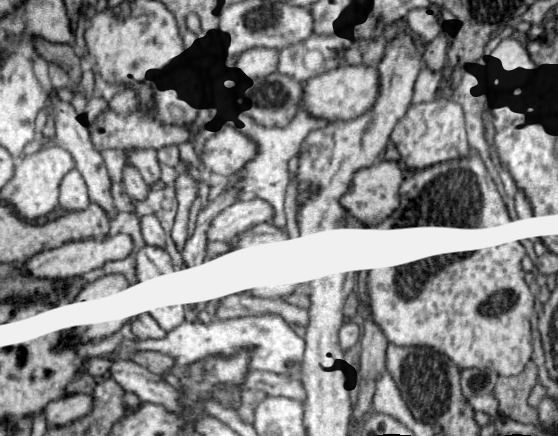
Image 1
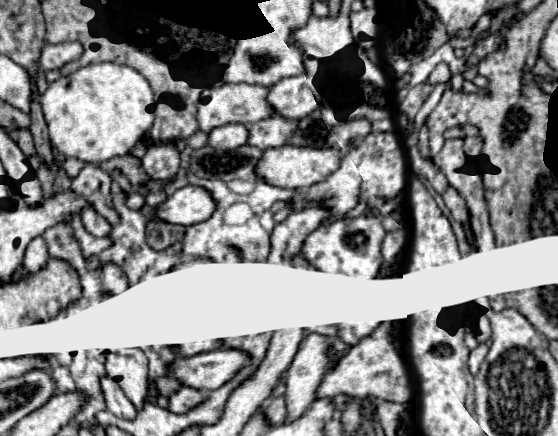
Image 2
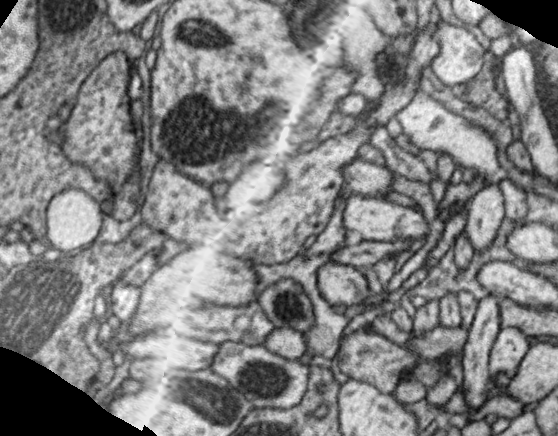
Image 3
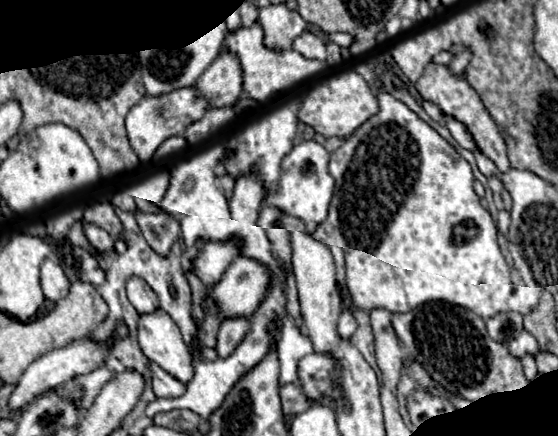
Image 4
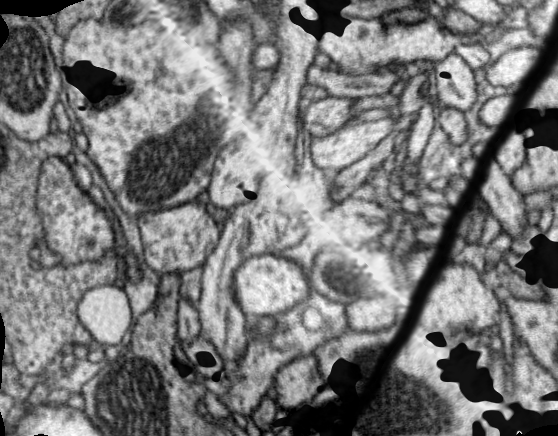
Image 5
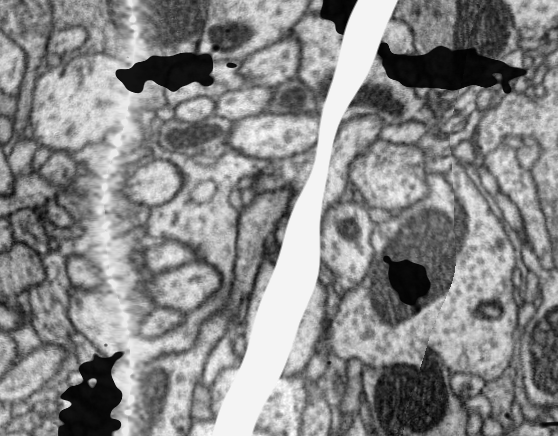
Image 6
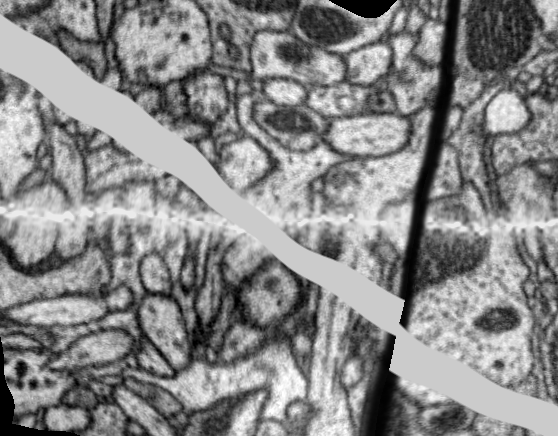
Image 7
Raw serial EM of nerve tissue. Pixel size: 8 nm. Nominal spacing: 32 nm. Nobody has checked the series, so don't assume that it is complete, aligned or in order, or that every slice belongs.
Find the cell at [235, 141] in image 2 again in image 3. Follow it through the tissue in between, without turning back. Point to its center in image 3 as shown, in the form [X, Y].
[291, 344]

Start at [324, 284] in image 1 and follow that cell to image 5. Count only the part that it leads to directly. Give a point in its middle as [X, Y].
[277, 215]

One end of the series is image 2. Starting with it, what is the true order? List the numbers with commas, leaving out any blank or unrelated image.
2, 6, 4, 7, 1, 5, 3

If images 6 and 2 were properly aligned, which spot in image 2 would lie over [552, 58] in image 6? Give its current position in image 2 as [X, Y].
[486, 43]

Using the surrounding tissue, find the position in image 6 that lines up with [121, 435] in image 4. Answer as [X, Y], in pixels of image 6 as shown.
[39, 397]

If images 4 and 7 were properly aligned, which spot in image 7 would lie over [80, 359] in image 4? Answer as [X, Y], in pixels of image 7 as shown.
[67, 313]

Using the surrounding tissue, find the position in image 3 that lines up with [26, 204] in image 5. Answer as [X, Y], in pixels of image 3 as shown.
[77, 79]

